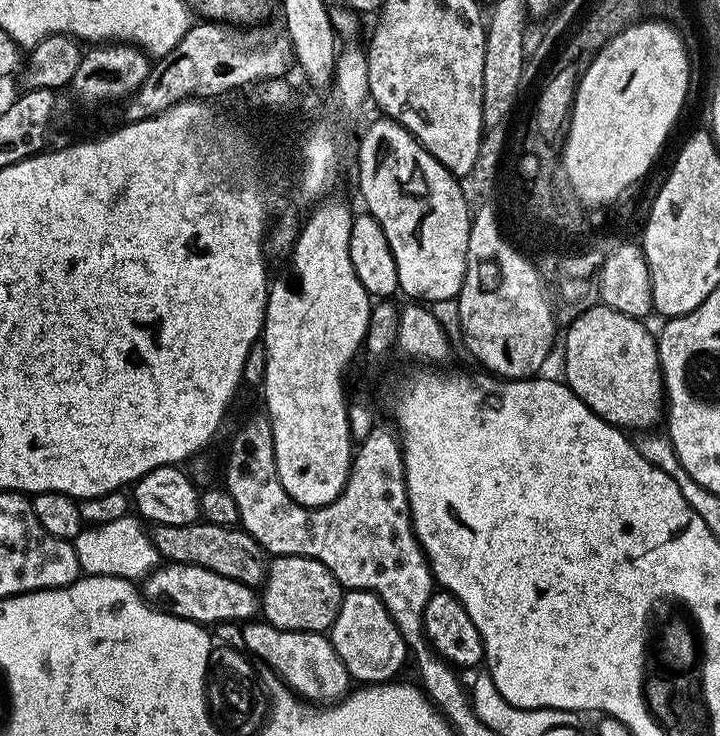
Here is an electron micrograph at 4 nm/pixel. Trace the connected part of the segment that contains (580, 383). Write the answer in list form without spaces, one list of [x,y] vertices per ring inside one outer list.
[[[601,302],[585,310],[572,320],[564,336],[563,383],[592,412],[597,412],[608,424],[626,428],[628,424],[642,424],[646,420],[646,409],[650,406],[650,394],[659,395],[663,383],[659,370],[659,345],[657,337],[646,328],[645,321],[620,313]]]

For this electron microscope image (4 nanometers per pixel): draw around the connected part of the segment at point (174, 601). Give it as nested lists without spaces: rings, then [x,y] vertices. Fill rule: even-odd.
[[[161,563],[148,573],[142,584],[142,592],[155,607],[167,612],[169,616],[193,620],[205,626],[228,621],[248,622],[255,617],[252,615],[260,612],[258,592],[253,585],[214,574],[214,570],[197,564]]]

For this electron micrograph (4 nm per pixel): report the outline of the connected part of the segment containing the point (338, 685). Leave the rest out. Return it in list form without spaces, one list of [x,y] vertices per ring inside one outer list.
[[[248,622],[243,625],[244,648],[259,663],[261,660],[264,666],[275,672],[301,701],[327,706],[349,691],[348,671],[336,657],[331,639],[327,635],[318,632],[287,632],[278,630],[267,622],[256,623]]]

